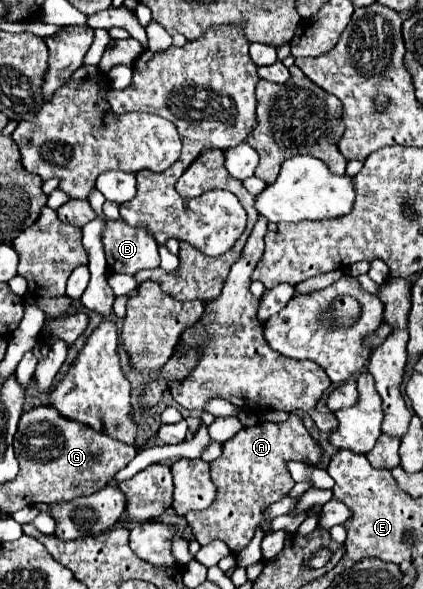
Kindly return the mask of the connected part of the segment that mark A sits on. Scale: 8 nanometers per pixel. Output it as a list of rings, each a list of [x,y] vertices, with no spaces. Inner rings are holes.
[[[291,413],[283,423],[261,421],[261,425],[243,427],[223,445],[223,455],[211,463],[211,479],[217,487],[217,499],[207,511],[189,511],[185,515],[195,539],[201,545],[221,539],[229,545],[231,553],[239,553],[253,539],[257,525],[263,525],[265,531],[269,529],[269,523],[263,521],[265,507],[283,499],[293,487],[287,463],[309,461],[319,465],[323,457],[323,447],[309,435],[297,413]]]

